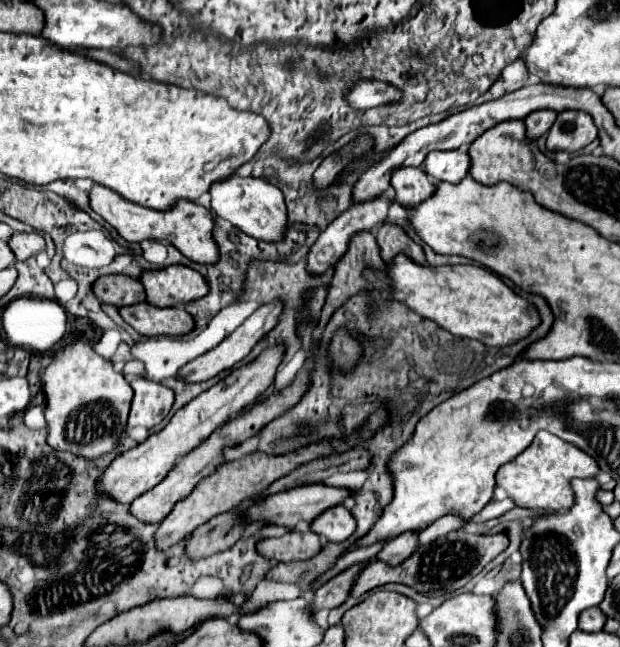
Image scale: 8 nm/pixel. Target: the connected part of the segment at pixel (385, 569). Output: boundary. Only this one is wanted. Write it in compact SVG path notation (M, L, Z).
M456 530L456 532L450 532L450 534L442 536L442 538L432 540L428 544L418 546L418 550L398 566L380 564L380 560L368 564L360 572L360 576L358 576L358 580L356 580L350 594L360 598L362 594L374 590L378 586L384 586L384 584L406 584L406 586L414 588L416 592L420 592L424 596L452 594L458 588L466 586L468 580L474 578L478 572L482 572L482 568L492 558L496 558L502 550L506 550L506 546L508 546L508 538L504 534L476 536L476 534L470 534L466 530Z

